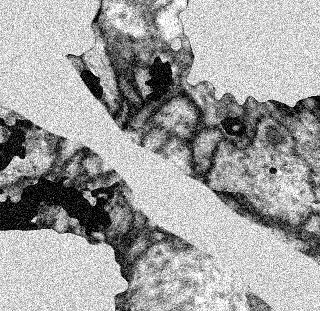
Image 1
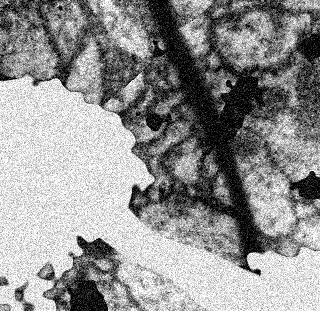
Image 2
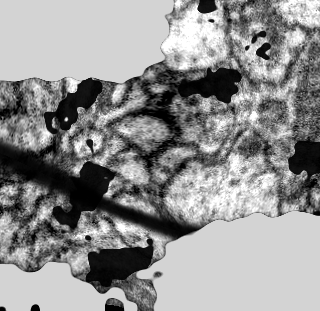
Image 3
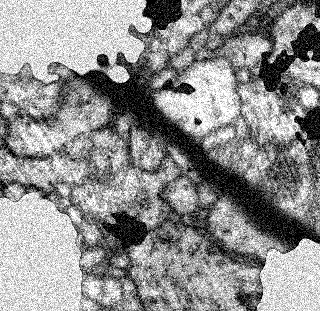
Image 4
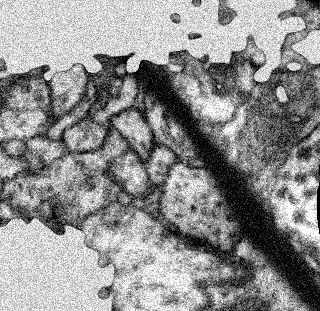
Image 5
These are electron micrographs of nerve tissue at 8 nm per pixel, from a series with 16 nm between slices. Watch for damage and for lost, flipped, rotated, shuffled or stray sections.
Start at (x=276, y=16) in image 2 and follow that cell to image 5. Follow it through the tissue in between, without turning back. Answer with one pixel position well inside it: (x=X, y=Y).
(x=207, y=84)

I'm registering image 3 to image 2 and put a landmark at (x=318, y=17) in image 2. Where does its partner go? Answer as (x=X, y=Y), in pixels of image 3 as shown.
(x=309, y=35)

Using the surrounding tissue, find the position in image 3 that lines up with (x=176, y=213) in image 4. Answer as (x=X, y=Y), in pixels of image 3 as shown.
(x=130, y=183)

